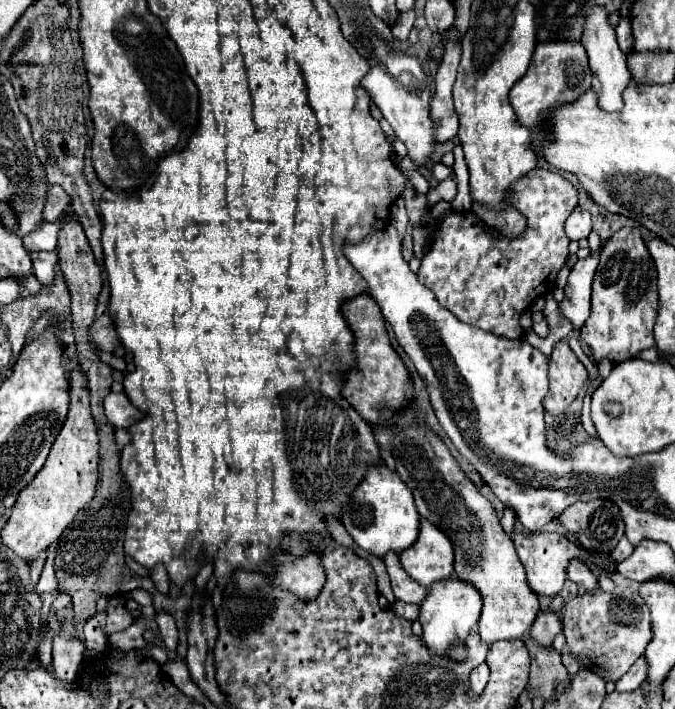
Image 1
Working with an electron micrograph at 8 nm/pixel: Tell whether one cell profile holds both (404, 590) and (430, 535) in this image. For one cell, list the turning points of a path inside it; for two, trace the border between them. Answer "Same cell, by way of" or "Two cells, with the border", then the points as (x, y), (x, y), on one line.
Two cells, with the border (399, 554), (403, 569), (417, 583), (428, 588)

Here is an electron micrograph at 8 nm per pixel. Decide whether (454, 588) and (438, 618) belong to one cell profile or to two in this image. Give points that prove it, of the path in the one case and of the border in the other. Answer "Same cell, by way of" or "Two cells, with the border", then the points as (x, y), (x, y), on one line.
Same cell, by way of (449, 604)

